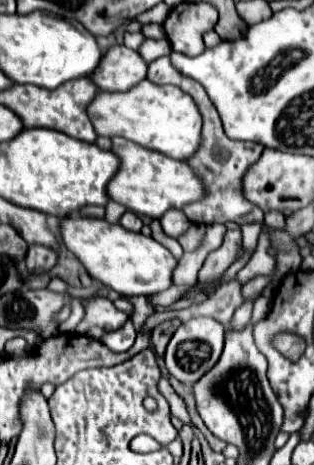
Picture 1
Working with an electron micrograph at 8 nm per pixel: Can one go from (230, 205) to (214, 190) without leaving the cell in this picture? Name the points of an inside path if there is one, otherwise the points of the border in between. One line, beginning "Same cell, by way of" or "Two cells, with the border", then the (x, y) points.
Same cell, by way of (221, 199)

